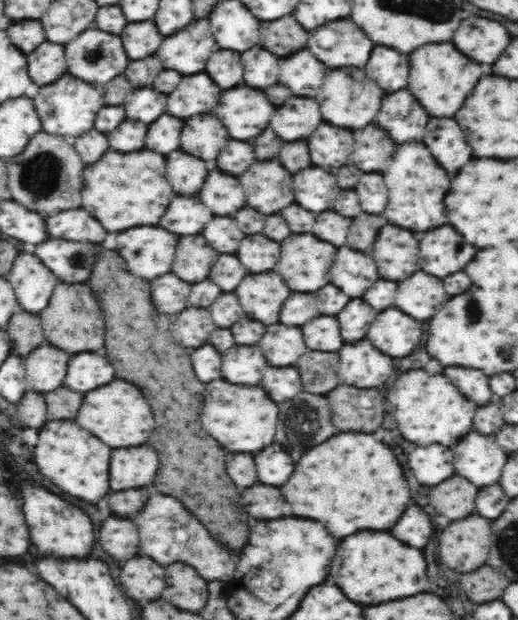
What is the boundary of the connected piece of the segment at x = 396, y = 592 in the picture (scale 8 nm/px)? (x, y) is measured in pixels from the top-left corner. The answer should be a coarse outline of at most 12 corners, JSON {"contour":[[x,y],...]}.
{"contour":[[387,532],[339,544],[327,582],[379,604],[429,592],[421,550]]}

